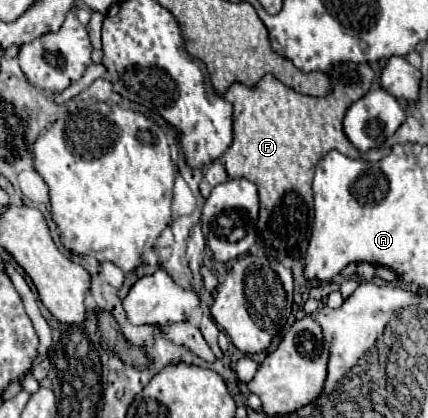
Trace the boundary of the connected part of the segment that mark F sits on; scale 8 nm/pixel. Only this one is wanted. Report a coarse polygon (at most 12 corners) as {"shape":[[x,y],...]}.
{"shape":[[365,63],[331,69],[329,97],[273,75],[233,83],[231,179],[259,189],[257,247],[303,259],[315,165],[369,91]]}

